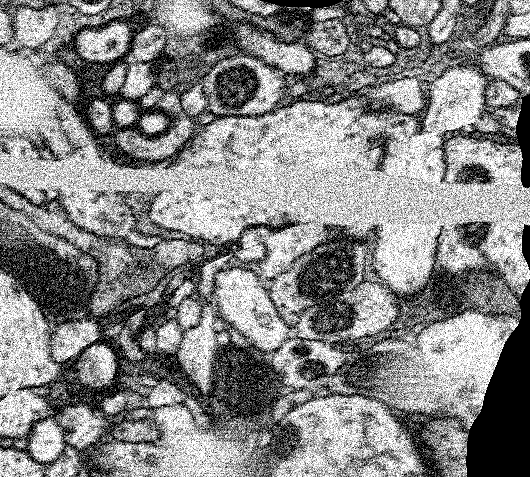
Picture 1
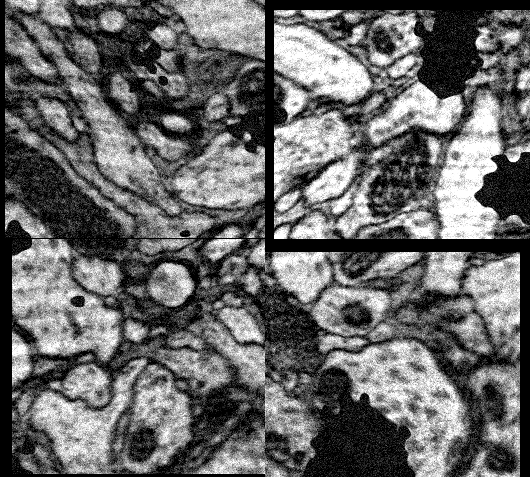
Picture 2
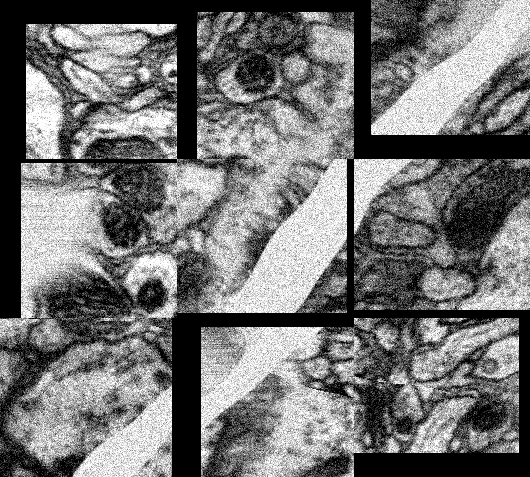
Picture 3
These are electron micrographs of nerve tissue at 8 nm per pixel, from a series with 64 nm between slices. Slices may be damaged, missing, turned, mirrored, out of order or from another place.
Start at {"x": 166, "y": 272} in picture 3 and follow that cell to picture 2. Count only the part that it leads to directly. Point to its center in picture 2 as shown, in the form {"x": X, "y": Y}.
{"x": 350, "y": 312}

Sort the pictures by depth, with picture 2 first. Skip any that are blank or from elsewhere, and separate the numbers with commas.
2, 1, 3

